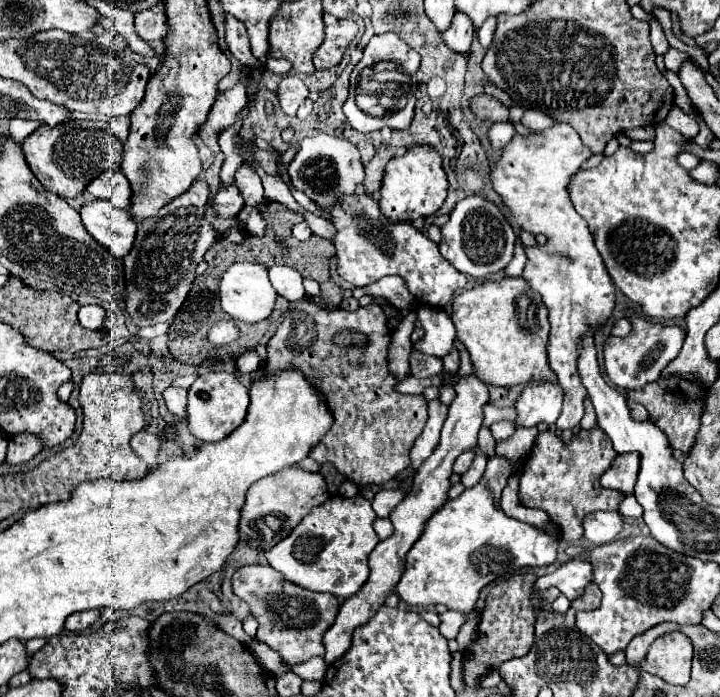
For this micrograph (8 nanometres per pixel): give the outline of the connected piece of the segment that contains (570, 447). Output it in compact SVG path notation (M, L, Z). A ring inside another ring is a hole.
M582 429L570 443L562 443L554 433L544 431L542 437L552 437L552 451L540 451L540 435L536 437L532 451L522 467L518 497L524 507L544 509L550 521L560 529L560 539L576 543L582 539L582 519L594 511L618 509L624 493L610 491L600 485L600 475L610 467L616 457L610 439L602 429Z

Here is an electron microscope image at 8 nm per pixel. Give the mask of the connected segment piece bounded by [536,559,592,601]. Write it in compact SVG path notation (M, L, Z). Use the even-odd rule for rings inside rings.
M570 559L560 569L556 569L552 575L544 575L536 581L536 587L548 589L558 587L570 601L578 599L584 591L584 587L592 581L592 565L584 559Z

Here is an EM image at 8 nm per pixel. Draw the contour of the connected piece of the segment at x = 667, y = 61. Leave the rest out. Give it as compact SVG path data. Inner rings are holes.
M670 47L668 49L668 53L664 55L664 65L666 65L666 69L670 69L670 71L678 71L678 67L682 67L682 63L688 59L688 55L686 53L682 53L682 51L678 51L678 49L674 49L674 47Z

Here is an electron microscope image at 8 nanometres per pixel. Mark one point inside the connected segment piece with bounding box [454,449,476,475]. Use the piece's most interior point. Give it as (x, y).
(463, 462)

